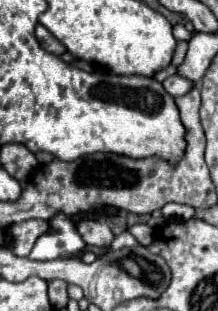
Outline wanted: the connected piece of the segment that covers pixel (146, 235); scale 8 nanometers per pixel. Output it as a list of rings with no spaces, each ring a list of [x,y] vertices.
[[[132,225],[132,227],[128,227],[128,231],[130,231],[130,233],[138,239],[138,243],[144,245],[144,247],[148,247],[148,245],[152,243],[152,239],[154,239],[154,229],[148,227],[148,225]]]

